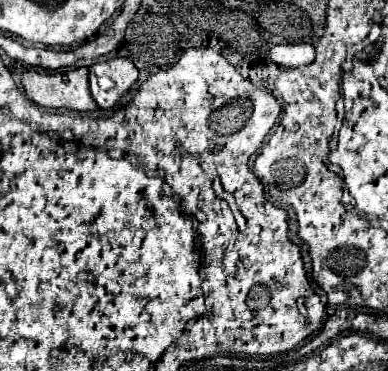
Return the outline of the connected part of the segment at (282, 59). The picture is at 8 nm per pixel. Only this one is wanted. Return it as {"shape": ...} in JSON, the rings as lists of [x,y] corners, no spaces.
{"shape":[[[276,45],[270,49],[270,59],[280,67],[302,67],[310,65],[316,57],[316,51],[312,45]]]}

